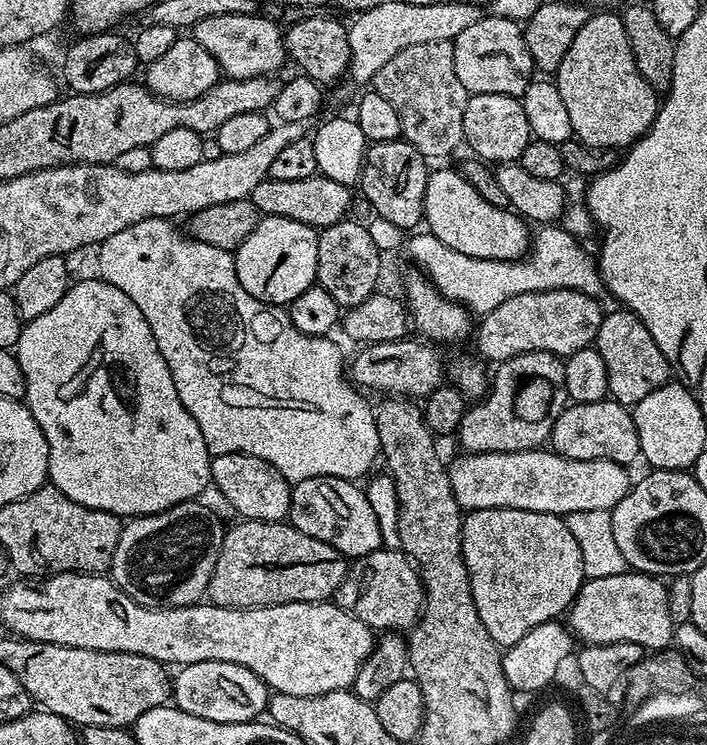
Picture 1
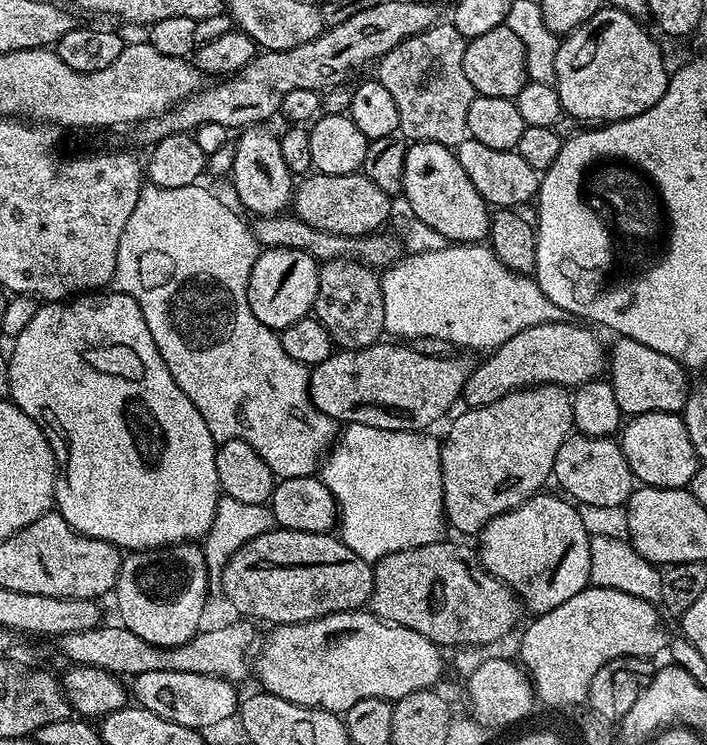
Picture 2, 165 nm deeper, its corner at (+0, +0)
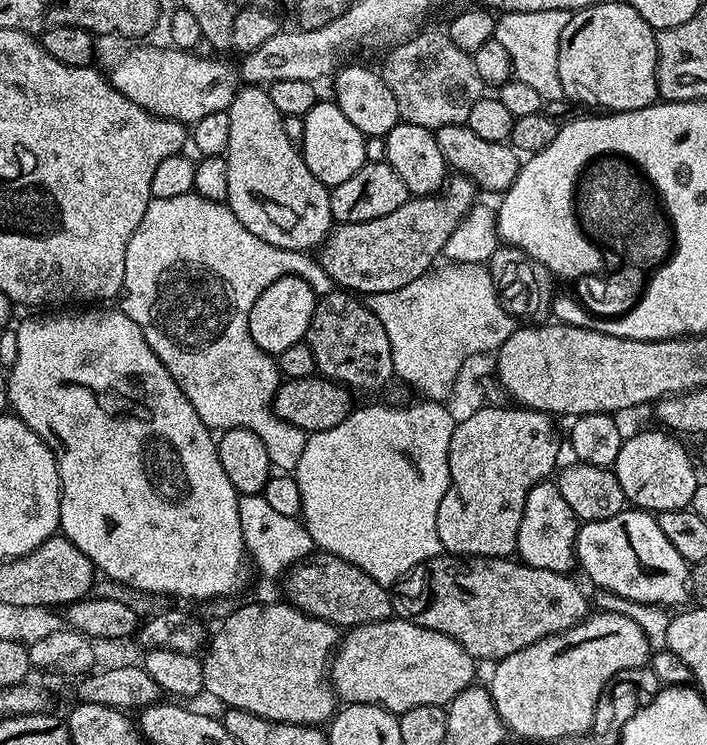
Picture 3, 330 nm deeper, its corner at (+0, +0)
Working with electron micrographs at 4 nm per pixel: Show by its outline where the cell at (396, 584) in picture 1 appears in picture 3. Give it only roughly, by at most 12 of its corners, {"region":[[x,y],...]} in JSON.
{"region":[[435,556],[392,611],[495,662],[590,615],[563,572]]}

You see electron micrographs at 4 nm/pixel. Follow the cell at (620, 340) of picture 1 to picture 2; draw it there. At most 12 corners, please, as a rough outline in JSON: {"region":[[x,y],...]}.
{"region":[[634,338],[606,372],[621,413],[683,413],[684,365]]}

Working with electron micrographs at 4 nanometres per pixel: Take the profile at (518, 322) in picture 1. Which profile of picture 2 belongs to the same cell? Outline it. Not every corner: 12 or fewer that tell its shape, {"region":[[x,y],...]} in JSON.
{"region":[[400,344],[336,350],[314,406],[345,425],[424,432],[473,361]]}

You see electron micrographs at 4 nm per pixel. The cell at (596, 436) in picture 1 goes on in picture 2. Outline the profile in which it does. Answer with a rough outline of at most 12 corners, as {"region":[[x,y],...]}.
{"region":[[568,436],[559,491],[580,506],[623,509],[634,491],[611,436]]}

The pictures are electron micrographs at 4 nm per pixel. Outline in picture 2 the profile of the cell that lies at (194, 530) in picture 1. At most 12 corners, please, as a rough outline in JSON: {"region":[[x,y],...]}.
{"region":[[199,543],[129,551],[119,623],[159,648],[201,631]]}

